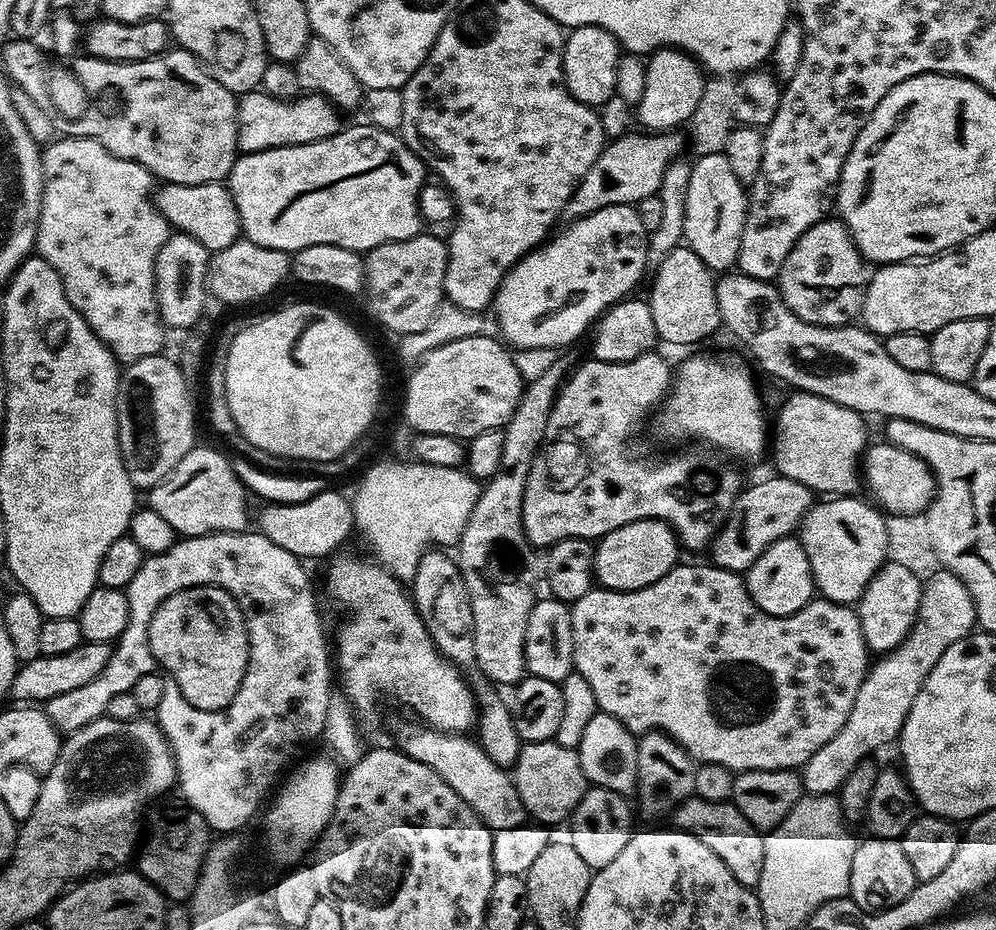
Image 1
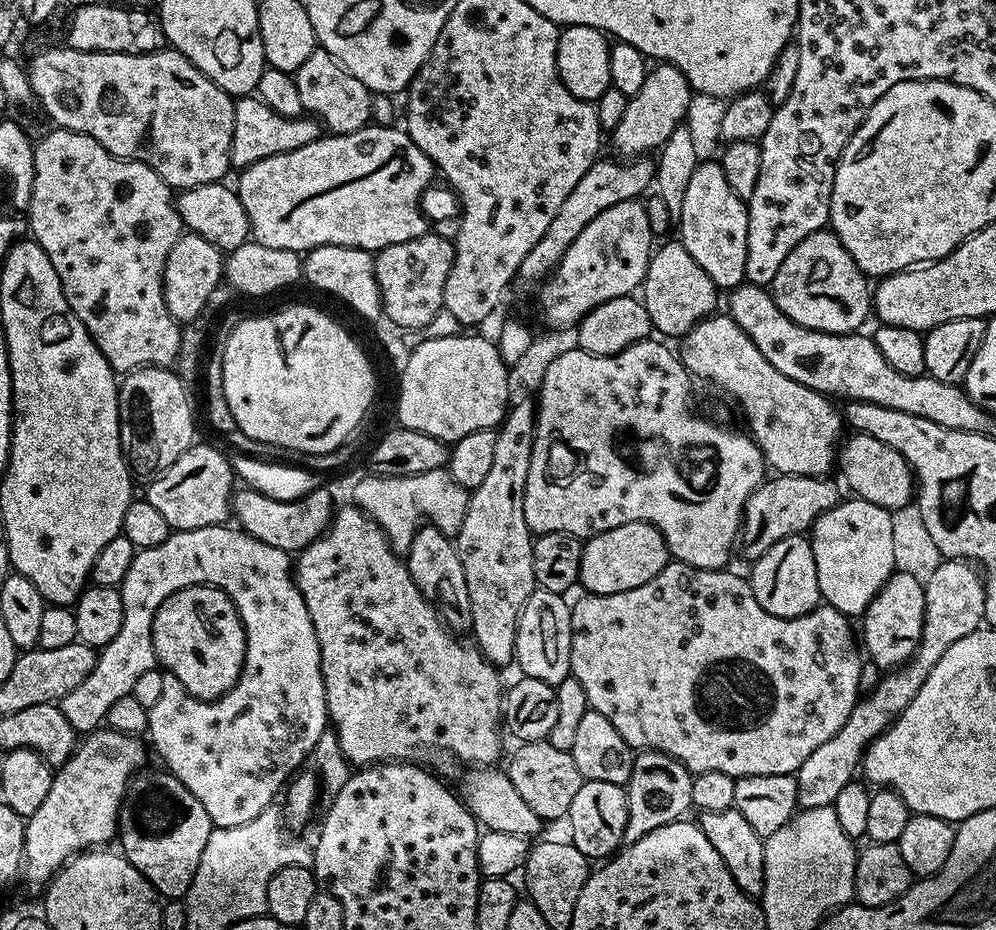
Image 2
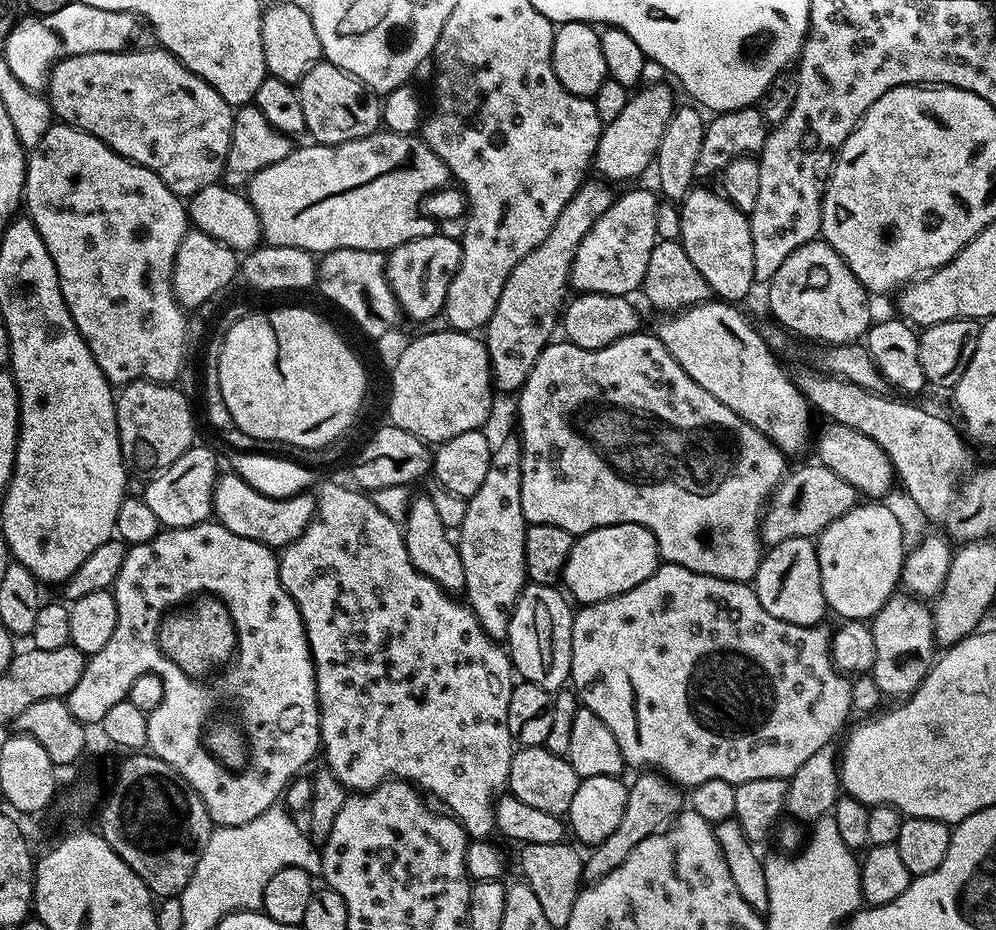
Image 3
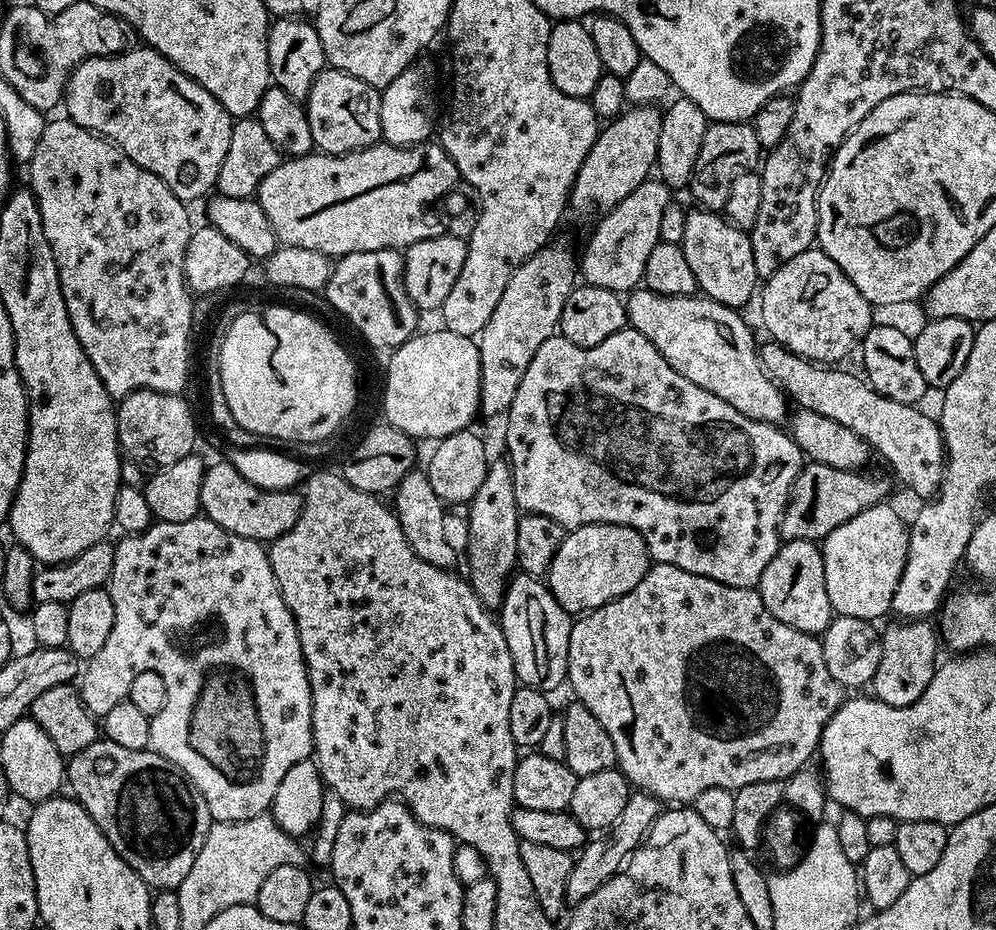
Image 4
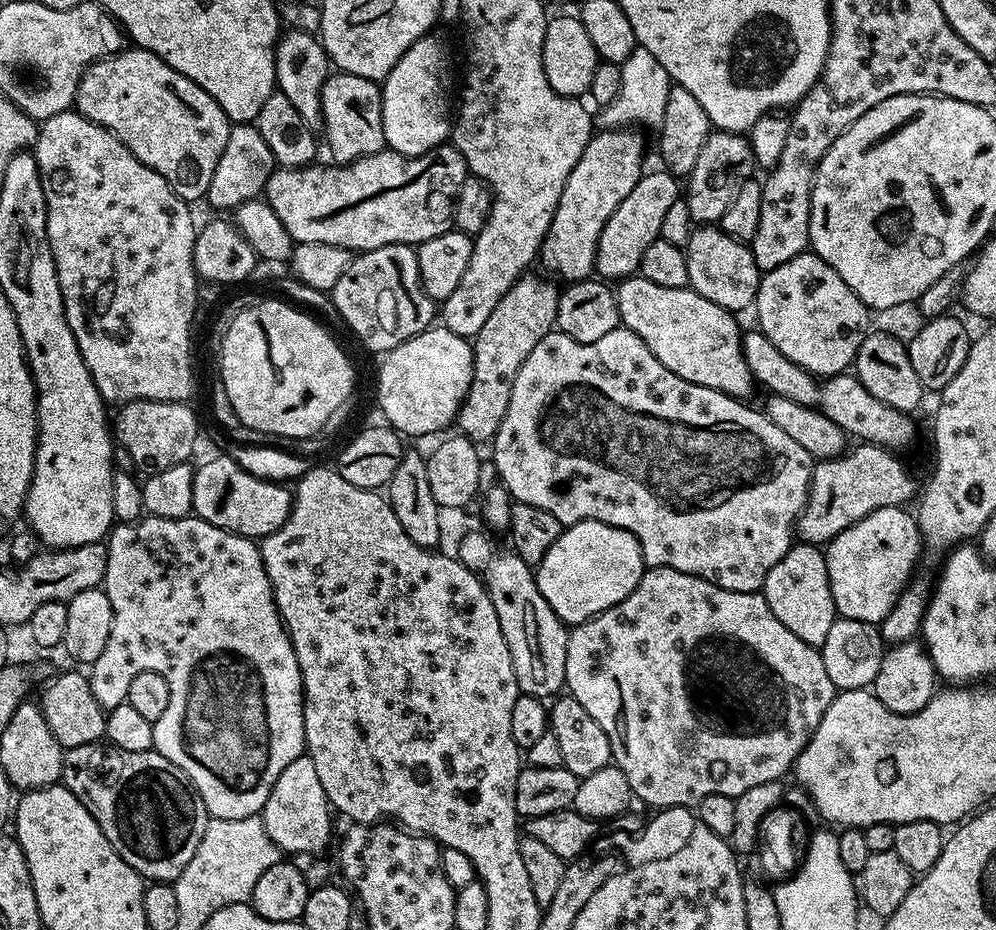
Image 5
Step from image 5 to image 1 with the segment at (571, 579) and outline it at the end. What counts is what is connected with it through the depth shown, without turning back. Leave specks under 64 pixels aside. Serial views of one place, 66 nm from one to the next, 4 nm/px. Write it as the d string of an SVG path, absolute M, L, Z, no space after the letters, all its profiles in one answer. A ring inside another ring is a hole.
M639 520L626 526L618 526L618 530L610 530L610 534L595 541L594 570L595 583L602 588L629 592L642 590L658 578L675 568L678 563L676 555L682 552L682 545L676 538L676 532L670 525L661 520Z

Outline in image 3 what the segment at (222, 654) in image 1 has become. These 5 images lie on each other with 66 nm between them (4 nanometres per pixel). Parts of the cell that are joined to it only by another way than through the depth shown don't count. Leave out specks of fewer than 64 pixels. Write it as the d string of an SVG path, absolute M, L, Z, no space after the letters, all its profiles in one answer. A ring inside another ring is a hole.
M200 596L184 609L165 615L160 623L157 640L164 656L170 658L184 673L202 678L232 658L236 647L236 628L228 608L220 600Z

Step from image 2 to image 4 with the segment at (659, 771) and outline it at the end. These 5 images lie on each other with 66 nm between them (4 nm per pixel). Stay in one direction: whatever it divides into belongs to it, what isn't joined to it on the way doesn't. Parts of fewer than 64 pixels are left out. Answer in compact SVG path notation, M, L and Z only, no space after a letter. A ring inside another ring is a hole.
M639 790L633 791L626 802L626 810L622 810L622 814L618 814L618 818L612 823L610 829L612 837L609 840L589 839L584 847L579 849L578 855L572 862L570 878L566 880L565 901L572 906L581 904L586 898L590 898L590 894L594 894L594 890L598 890L603 884L610 882L610 878L614 878L616 873L625 867L626 861L632 853L649 839L650 833L656 827L656 819L660 816L661 811L662 801L657 796L651 796L650 793Z

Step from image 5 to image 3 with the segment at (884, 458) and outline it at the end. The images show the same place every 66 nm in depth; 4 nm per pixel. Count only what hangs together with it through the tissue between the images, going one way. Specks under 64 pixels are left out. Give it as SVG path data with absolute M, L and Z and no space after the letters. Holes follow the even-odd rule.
M818 462L811 463L798 469L793 476L792 473L785 475L773 492L760 521L760 538L765 545L786 542L786 538L819 537L820 531L830 526L834 518L842 518L842 514L856 507L858 493L850 482L838 478L834 470L826 470L826 466Z

